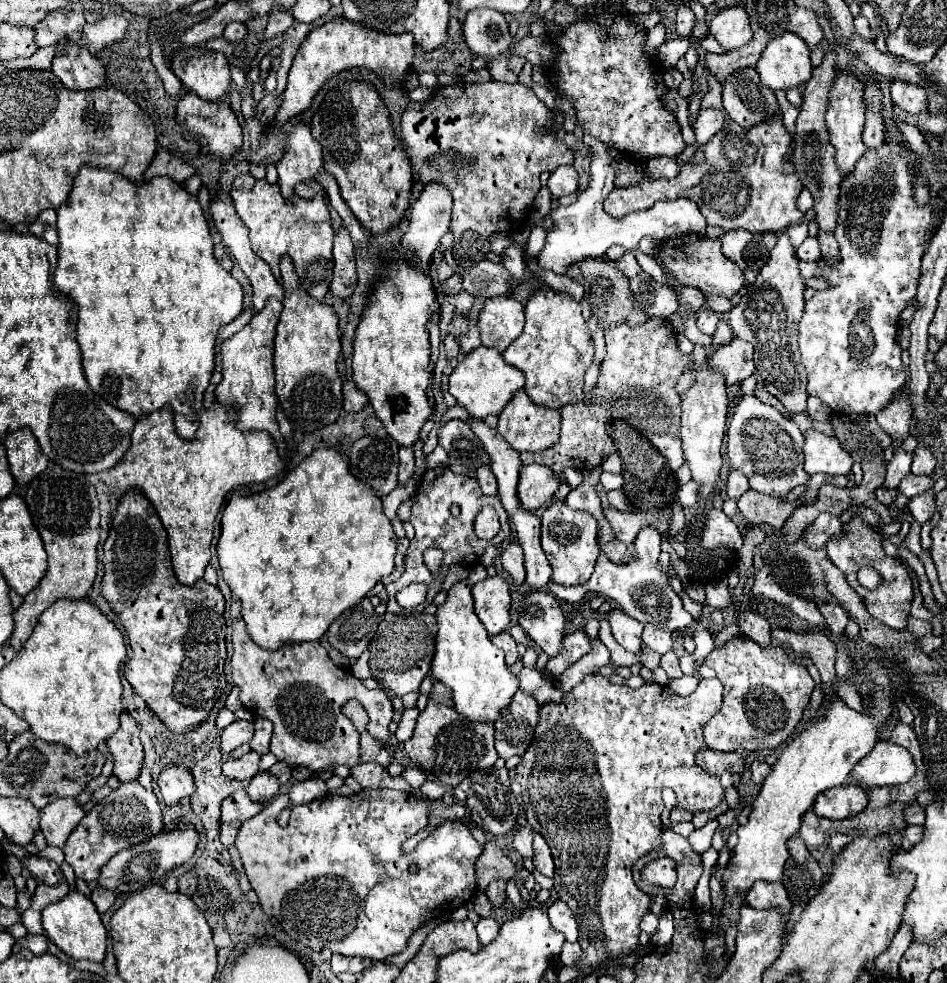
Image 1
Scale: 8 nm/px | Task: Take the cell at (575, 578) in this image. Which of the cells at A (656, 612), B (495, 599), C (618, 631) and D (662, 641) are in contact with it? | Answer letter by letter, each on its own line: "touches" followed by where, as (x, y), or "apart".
A: touches (593, 569)
B: apart
C: apart
D: apart

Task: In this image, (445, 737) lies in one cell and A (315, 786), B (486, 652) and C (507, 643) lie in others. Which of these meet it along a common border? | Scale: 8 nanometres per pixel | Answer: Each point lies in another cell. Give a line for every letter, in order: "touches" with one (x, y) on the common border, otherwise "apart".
A: apart
B: touches (457, 711)
C: apart

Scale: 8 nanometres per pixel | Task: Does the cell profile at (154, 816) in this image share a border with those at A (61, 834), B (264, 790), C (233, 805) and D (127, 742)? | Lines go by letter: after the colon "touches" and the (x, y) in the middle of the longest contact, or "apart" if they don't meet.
A: touches (72, 830)
B: apart
C: apart
D: touches (128, 781)

